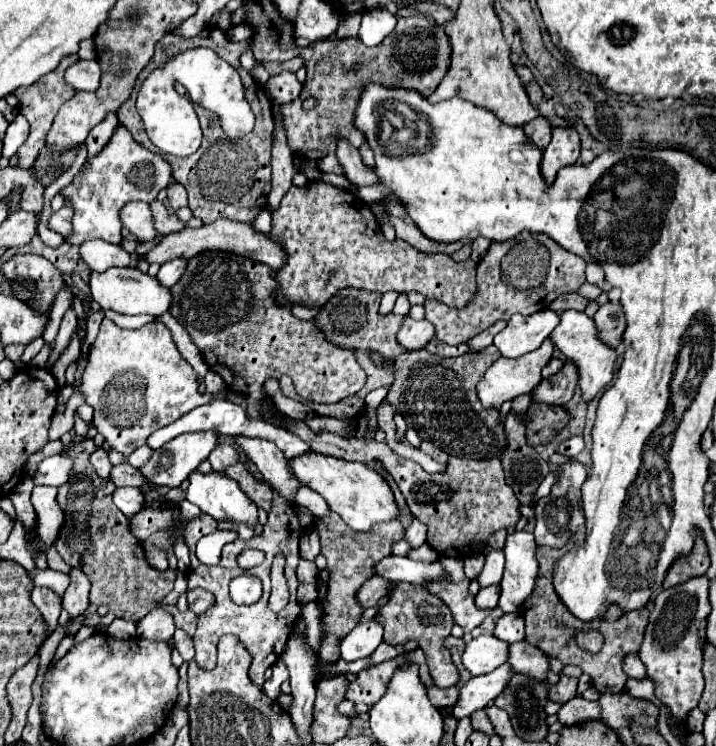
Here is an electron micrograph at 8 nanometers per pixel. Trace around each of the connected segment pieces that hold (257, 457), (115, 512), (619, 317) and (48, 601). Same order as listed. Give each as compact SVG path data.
M232 437L236 447L258 467L264 479L276 487L290 503L294 503L294 493L300 487L298 481L288 471L288 461L272 441L262 441L260 437Z
M68 433L60 437L60 441L64 445L62 455L70 457L74 467L68 483L58 487L58 505L66 515L66 523L56 543L56 551L68 565L80 567L90 579L90 603L94 607L106 605L116 613L116 617L136 623L170 593L176 571L158 571L146 563L142 543L130 533L126 517L112 503L112 493L116 487L110 481L100 479L92 465L88 465L90 453L96 451L94 441L86 439L84 443L74 443Z
M614 303L602 305L598 309L598 313L594 315L594 323L596 323L596 331L598 331L600 341L610 345L612 349L616 349L622 343L626 319L624 319L620 305L614 305Z
M34 587L32 589L32 603L38 607L38 611L42 613L44 617L44 623L48 627L48 633L46 637L50 637L54 631L56 631L56 625L58 625L58 615L62 611L61 599L52 593L50 589L44 589L44 587Z

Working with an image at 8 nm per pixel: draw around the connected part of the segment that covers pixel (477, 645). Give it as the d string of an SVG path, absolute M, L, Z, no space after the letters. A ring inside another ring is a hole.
M478 635L462 653L462 665L472 675L484 675L494 671L498 665L508 661L508 643L496 639L494 635Z

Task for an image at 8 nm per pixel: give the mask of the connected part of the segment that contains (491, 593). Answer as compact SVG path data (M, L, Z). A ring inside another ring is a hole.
M491 585L490 587L481 588L475 596L475 603L481 609L493 609L498 604L500 596L500 587Z

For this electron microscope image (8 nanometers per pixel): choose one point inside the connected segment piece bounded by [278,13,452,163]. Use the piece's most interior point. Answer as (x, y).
(337, 70)

